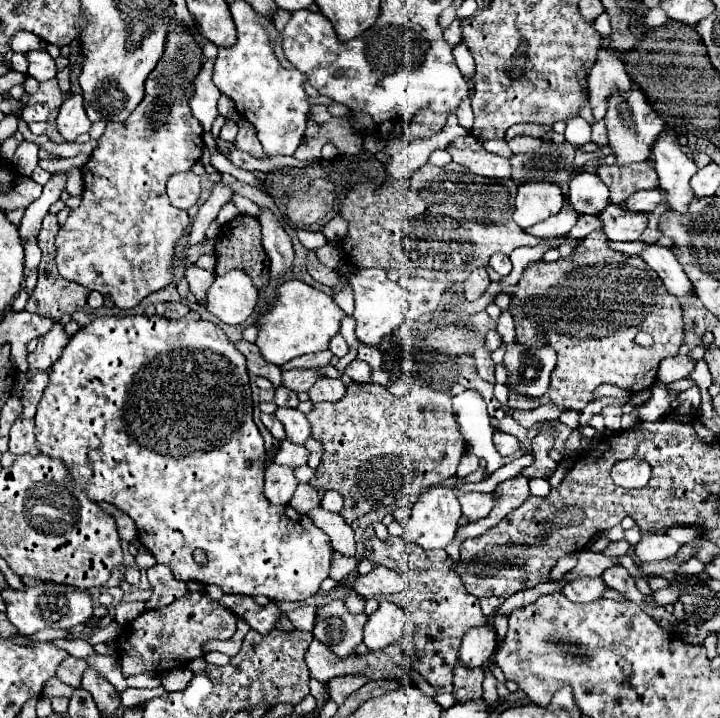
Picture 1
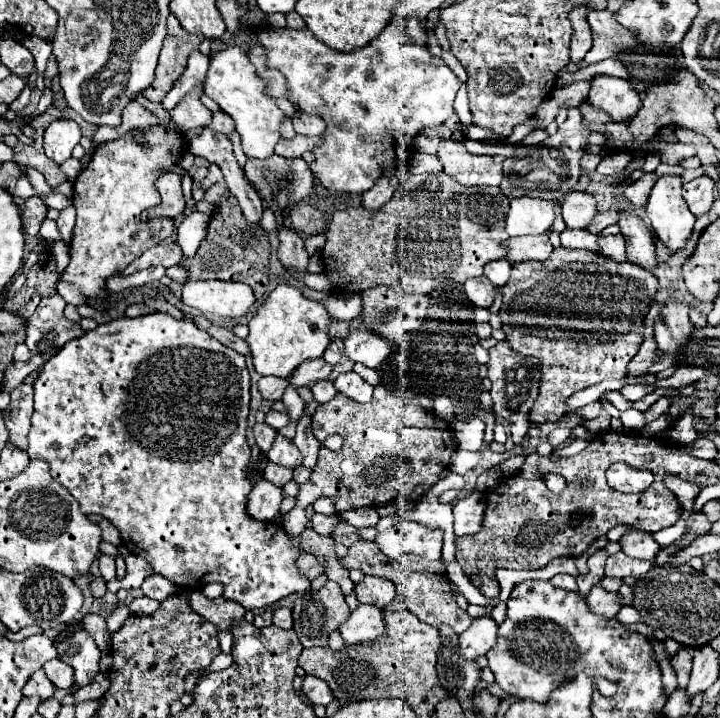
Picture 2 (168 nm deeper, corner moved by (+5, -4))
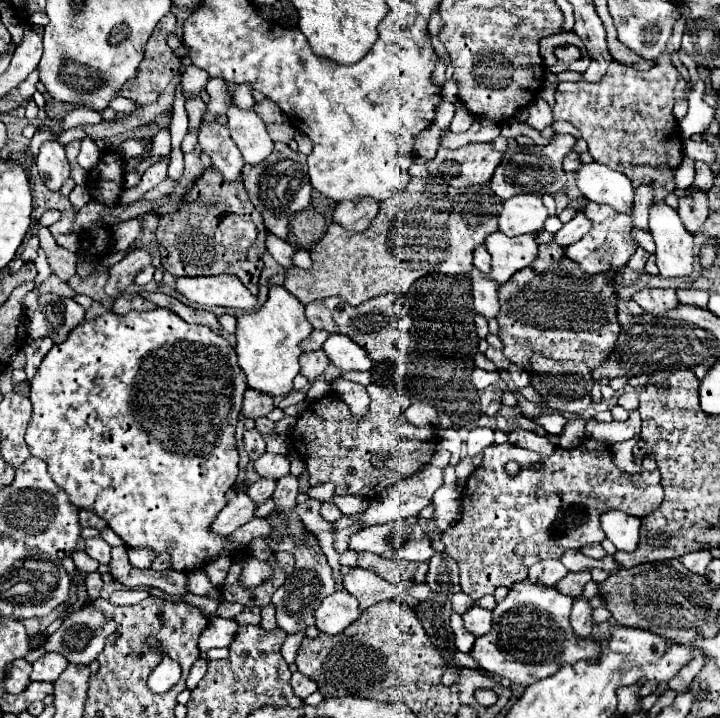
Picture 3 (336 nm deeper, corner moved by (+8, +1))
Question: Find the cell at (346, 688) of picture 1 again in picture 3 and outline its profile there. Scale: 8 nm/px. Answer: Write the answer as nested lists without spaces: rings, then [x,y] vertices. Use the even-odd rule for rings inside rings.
[[[294,672],[290,684],[292,684],[292,688],[294,688],[294,694],[296,694],[298,698],[302,698],[302,700],[318,690],[316,682],[312,682],[312,680],[310,680],[308,676],[304,676],[302,672]]]

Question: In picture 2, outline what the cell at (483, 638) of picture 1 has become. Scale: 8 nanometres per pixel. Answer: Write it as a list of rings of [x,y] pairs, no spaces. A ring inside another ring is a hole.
[[[491,617],[473,619],[473,623],[459,635],[459,647],[465,659],[477,659],[485,655],[491,645],[497,643],[497,623]]]

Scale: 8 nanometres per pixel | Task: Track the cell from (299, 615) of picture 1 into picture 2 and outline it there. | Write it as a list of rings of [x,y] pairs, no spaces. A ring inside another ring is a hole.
[[[275,609],[273,611],[273,625],[281,627],[281,629],[291,629],[291,625],[293,625],[291,609]]]

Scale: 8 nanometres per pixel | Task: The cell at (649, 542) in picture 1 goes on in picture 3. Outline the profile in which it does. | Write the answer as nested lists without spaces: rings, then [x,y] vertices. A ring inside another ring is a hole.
[[[604,512],[602,516],[602,530],[606,532],[608,540],[622,552],[634,552],[640,542],[640,518],[630,516],[626,512]]]

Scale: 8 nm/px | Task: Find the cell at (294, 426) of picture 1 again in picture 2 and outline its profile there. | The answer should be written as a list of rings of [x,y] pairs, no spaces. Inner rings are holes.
[[[277,435],[271,451],[267,453],[267,459],[271,463],[277,463],[277,465],[283,465],[283,467],[289,467],[289,469],[297,469],[299,463],[301,463],[301,453],[291,441]]]

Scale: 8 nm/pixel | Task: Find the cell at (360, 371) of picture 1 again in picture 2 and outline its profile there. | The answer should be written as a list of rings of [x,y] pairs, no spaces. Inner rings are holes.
[[[355,371],[339,373],[339,377],[333,381],[333,385],[339,393],[343,393],[345,397],[351,397],[353,401],[359,401],[359,403],[371,401],[371,395],[373,395],[373,389],[375,389],[373,385],[363,381]]]

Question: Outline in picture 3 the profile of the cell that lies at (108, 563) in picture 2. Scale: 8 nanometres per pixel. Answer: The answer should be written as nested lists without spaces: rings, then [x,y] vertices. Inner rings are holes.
[[[102,538],[86,540],[86,554],[92,556],[94,560],[98,560],[100,564],[108,564],[110,562],[110,546]]]

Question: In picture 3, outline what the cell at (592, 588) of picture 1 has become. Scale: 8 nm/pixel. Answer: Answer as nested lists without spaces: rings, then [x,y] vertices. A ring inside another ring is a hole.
[[[544,560],[544,562],[538,562],[530,568],[528,578],[534,582],[538,580],[546,586],[556,586],[566,574],[568,574],[568,570],[564,568],[564,564],[560,560]]]

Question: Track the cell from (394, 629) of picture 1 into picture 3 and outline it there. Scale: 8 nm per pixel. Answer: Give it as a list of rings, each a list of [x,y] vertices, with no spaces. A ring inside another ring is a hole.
[[[338,590],[332,596],[326,596],[324,602],[316,608],[316,626],[320,632],[326,634],[344,632],[344,628],[348,628],[358,618],[358,602],[346,590]]]

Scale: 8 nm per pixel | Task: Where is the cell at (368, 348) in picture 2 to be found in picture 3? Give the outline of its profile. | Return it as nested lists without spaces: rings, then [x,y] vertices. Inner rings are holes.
[[[330,334],[330,338],[324,344],[324,352],[328,354],[330,362],[334,362],[342,370],[370,370],[372,368],[372,360],[368,352],[344,334]]]

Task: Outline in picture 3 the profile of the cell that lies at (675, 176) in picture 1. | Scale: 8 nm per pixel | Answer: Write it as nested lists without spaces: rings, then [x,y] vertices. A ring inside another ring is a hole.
[[[652,202],[650,206],[650,232],[656,242],[656,266],[660,268],[660,276],[672,278],[672,276],[688,276],[692,272],[692,234],[686,230],[684,222],[680,220],[680,214],[676,208],[668,206],[666,202]]]

